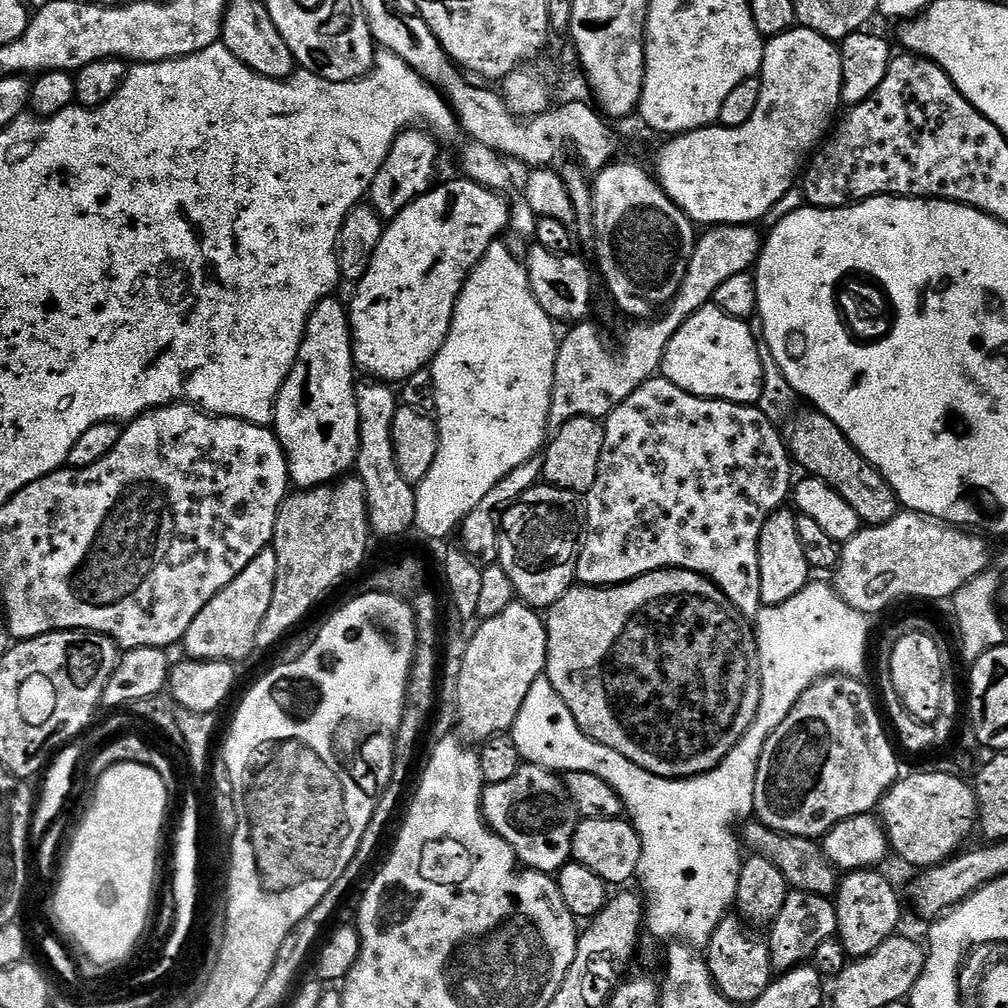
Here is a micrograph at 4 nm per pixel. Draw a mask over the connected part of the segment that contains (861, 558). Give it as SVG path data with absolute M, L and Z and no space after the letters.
M901 510L890 522L861 527L858 535L843 541L840 563L834 569L834 587L843 600L854 606L854 610L865 614L880 612L903 596L917 596L920 600L947 601L971 580L978 578L978 574L989 568L994 559L994 552L988 549L987 542L989 543L983 535L975 531L933 520L932 517L922 516L919 512Z

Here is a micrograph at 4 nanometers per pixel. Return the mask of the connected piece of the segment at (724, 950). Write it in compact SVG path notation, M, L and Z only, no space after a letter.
M727 914L718 922L706 947L706 963L713 984L726 999L737 1006L750 1006L758 998L762 998L774 979L767 943L756 936L759 935L749 930L739 915Z

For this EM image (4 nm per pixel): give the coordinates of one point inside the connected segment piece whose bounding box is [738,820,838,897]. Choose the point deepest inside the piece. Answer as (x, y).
(800, 859)

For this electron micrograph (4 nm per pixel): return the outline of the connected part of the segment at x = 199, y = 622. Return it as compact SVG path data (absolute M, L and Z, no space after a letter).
M271 546L264 548L206 606L202 606L202 614L190 622L190 630L186 630L182 641L187 655L193 660L226 660L229 662L241 662L251 652L257 651L256 639L258 638L258 626L262 626L262 618L266 618L266 610L270 610L270 598L274 598L274 582L278 578L278 558L274 558L274 550Z

